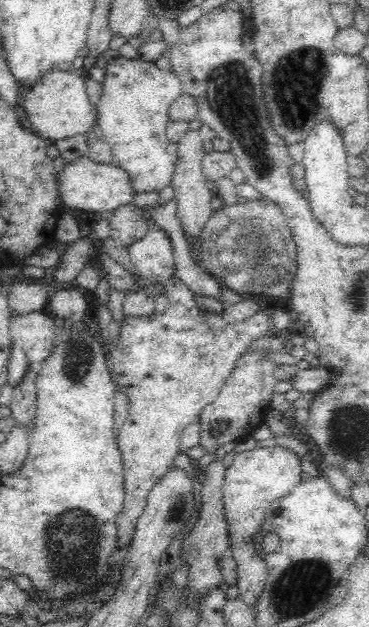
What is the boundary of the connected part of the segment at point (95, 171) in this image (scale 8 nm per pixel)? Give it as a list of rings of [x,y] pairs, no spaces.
[[[88,157],[67,163],[58,176],[58,194],[68,208],[77,208],[87,212],[100,212],[104,215],[114,211],[116,208],[129,204],[134,191],[131,177],[120,166],[111,163],[99,163]]]

